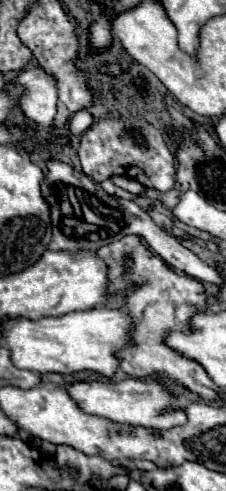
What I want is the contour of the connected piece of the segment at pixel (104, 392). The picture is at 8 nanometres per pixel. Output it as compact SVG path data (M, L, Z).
M124 378L118 384L112 384L110 380L94 380L94 382L76 382L68 388L70 396L84 408L88 414L104 416L108 420L120 422L120 424L132 424L132 426L150 426L156 430L168 430L174 426L184 424L186 416L182 408L172 408L172 402L176 400L170 396L160 380L132 380Z

